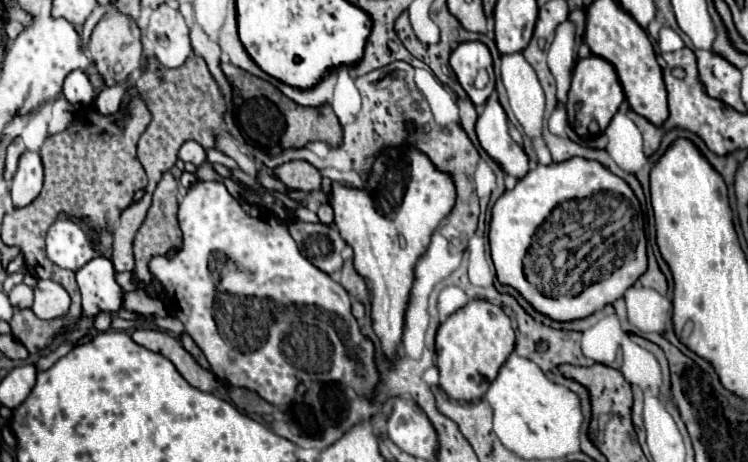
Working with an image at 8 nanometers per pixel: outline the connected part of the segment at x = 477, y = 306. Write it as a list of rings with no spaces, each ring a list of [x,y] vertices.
[[[484,298],[470,300],[464,308],[450,314],[444,324],[440,324],[436,334],[436,354],[442,390],[452,400],[472,402],[474,398],[482,398],[512,350],[514,328],[506,312]]]

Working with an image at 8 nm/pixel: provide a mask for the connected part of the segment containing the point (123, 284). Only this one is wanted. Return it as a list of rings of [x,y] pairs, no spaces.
[[[116,272],[116,282],[124,292],[132,292],[138,288],[138,284],[134,282],[134,274],[132,272]]]

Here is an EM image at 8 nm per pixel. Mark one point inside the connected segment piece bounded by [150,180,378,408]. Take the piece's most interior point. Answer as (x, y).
(266, 318)

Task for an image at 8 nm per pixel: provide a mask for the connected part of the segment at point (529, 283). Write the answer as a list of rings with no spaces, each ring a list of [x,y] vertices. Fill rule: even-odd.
[[[578,156],[566,162],[552,162],[548,166],[538,164],[526,176],[522,176],[512,190],[506,190],[492,208],[488,234],[498,278],[500,282],[516,288],[538,312],[550,316],[552,320],[568,322],[586,318],[596,310],[600,310],[602,306],[622,298],[624,292],[640,278],[640,274],[646,272],[648,258],[646,258],[644,222],[636,218],[644,216],[640,210],[640,202],[634,196],[628,182],[610,174],[596,160]],[[540,224],[542,224],[542,238],[536,236],[536,228]],[[526,256],[530,272],[524,270],[522,266],[526,262]]]

